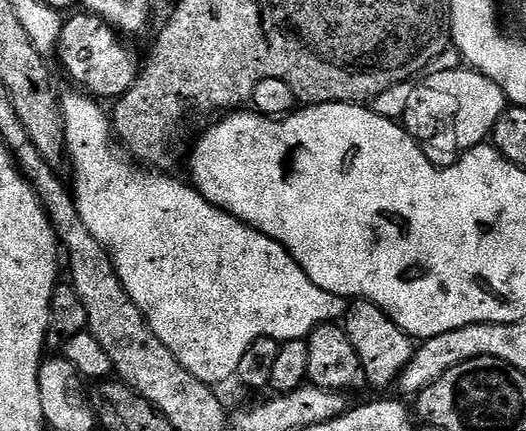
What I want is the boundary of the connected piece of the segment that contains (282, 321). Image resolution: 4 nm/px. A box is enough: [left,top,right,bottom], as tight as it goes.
[62,92,343,388]

